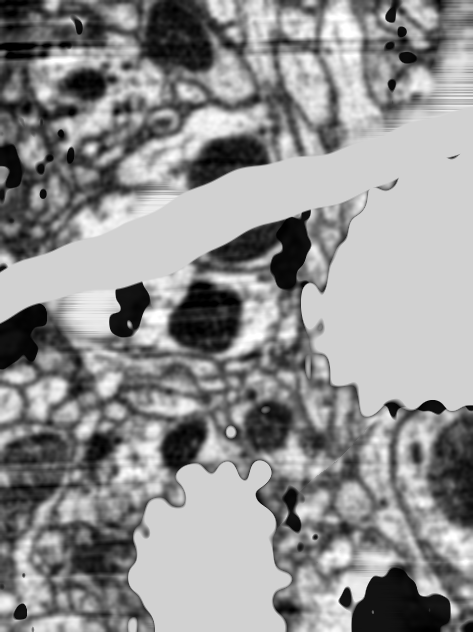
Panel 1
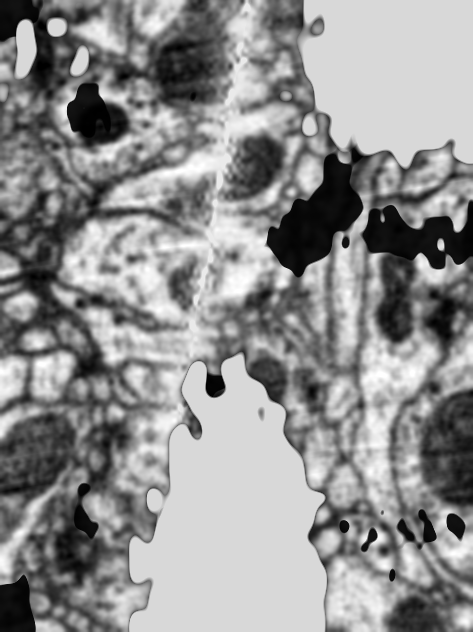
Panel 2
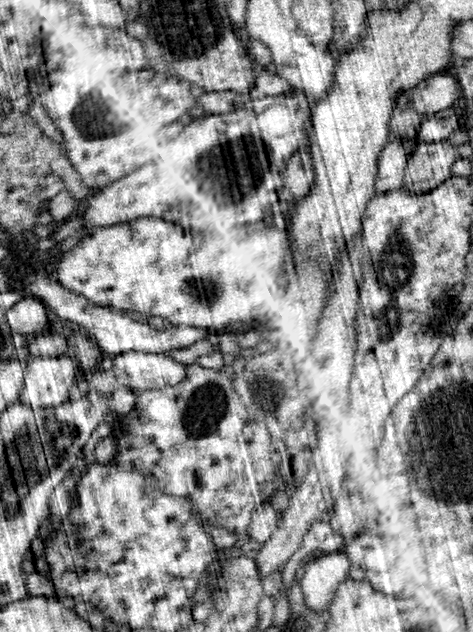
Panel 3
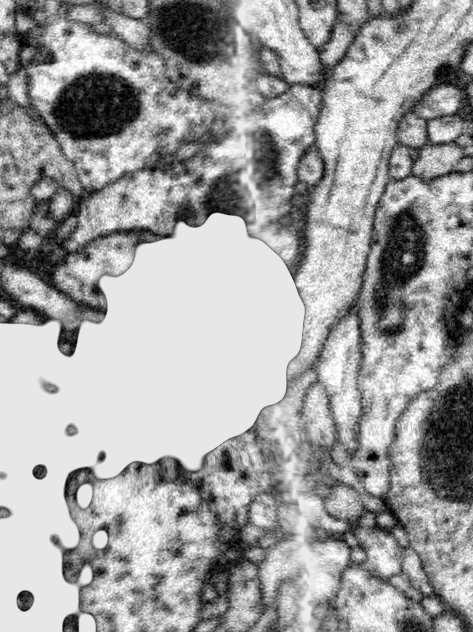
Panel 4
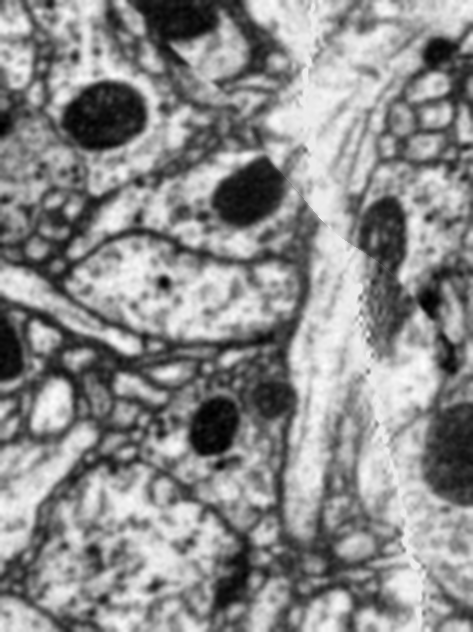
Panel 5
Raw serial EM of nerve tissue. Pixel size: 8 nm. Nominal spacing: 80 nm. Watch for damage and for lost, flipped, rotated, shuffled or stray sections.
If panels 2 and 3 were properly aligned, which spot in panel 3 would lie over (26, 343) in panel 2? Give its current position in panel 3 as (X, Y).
(28, 350)

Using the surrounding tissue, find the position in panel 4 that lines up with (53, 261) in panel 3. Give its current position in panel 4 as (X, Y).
(51, 267)

